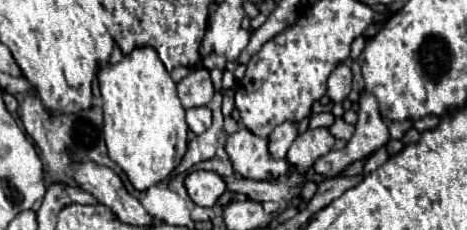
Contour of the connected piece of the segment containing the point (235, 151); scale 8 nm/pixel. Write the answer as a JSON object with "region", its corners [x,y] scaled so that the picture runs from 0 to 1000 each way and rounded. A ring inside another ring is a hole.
{"region":[[[522,552],[488,587],[484,657],[501,735],[527,778],[582,778],[617,743],[617,709],[608,691],[587,700],[578,683],[570,604],[548,596]]]}

